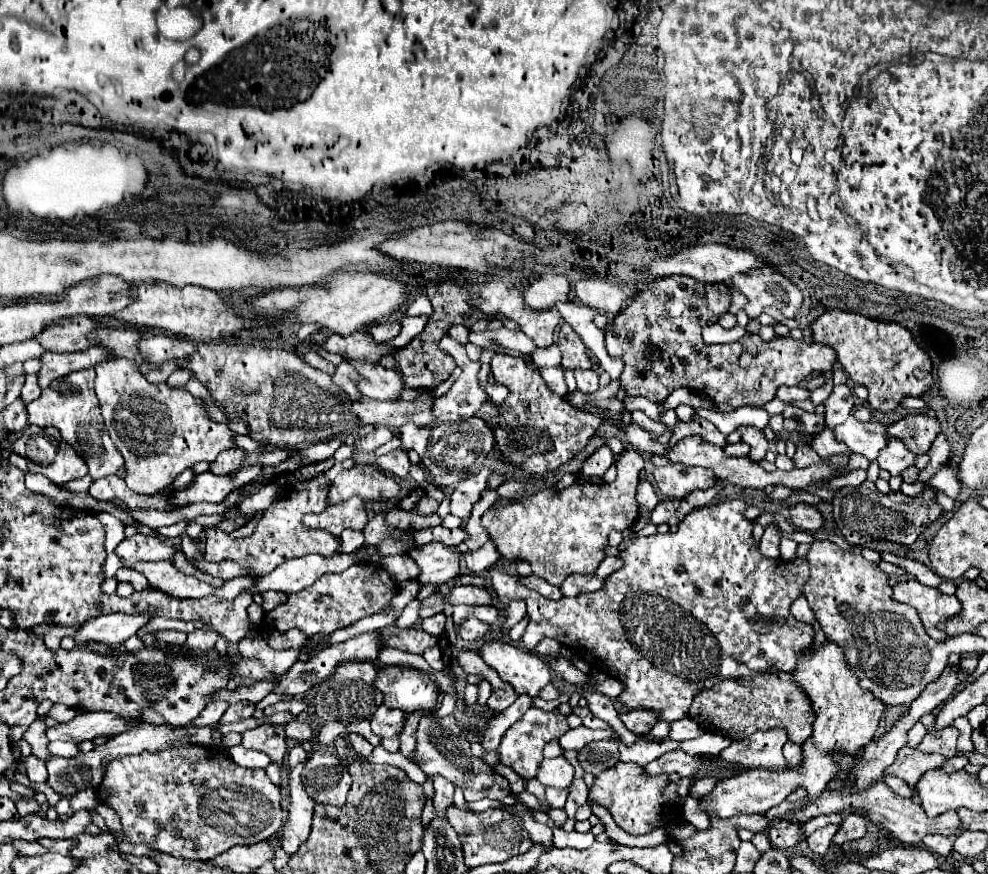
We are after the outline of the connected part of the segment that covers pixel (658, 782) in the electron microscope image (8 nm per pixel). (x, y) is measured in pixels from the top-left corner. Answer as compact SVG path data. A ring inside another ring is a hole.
M617 762L613 768L607 768L595 778L595 784L589 788L587 800L605 806L611 812L617 826L627 834L645 834L649 824L653 822L661 822L663 826L669 826L673 822L683 822L679 816L679 810L673 808L669 802L665 802L661 796L661 790L667 784L669 784L669 778L665 774L649 776L645 768L639 764Z

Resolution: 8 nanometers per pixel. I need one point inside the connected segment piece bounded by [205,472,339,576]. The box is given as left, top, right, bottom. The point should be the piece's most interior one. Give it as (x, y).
(279, 535)

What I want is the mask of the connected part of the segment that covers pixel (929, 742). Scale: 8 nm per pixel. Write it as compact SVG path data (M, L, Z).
M949 726L939 732L927 734L923 738L923 742L917 746L917 750L929 752L929 754L937 752L945 758L953 758L953 756L957 756L957 738L959 738L959 730L955 726Z

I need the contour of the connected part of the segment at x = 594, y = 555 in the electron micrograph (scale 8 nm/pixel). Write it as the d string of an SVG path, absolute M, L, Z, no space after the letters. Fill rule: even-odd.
M627 448L623 456L617 458L617 480L611 484L591 484L587 480L575 480L571 486L555 492L555 486L543 488L533 496L517 498L509 504L495 504L481 516L481 526L489 532L491 540L497 546L497 552L511 560L527 560L533 566L533 574L541 576L553 586L561 586L561 582L569 574L595 574L601 560L605 558L605 546L609 546L611 530L631 528L639 518L639 504L635 500L639 474L643 472L643 456L635 448Z

